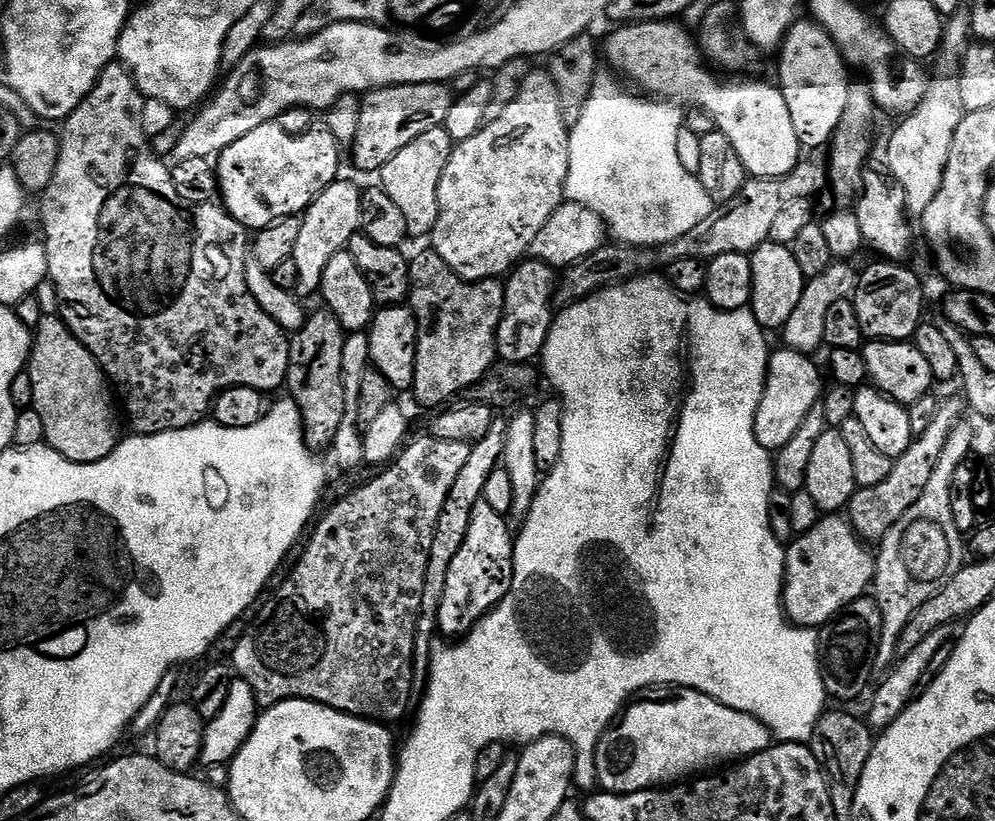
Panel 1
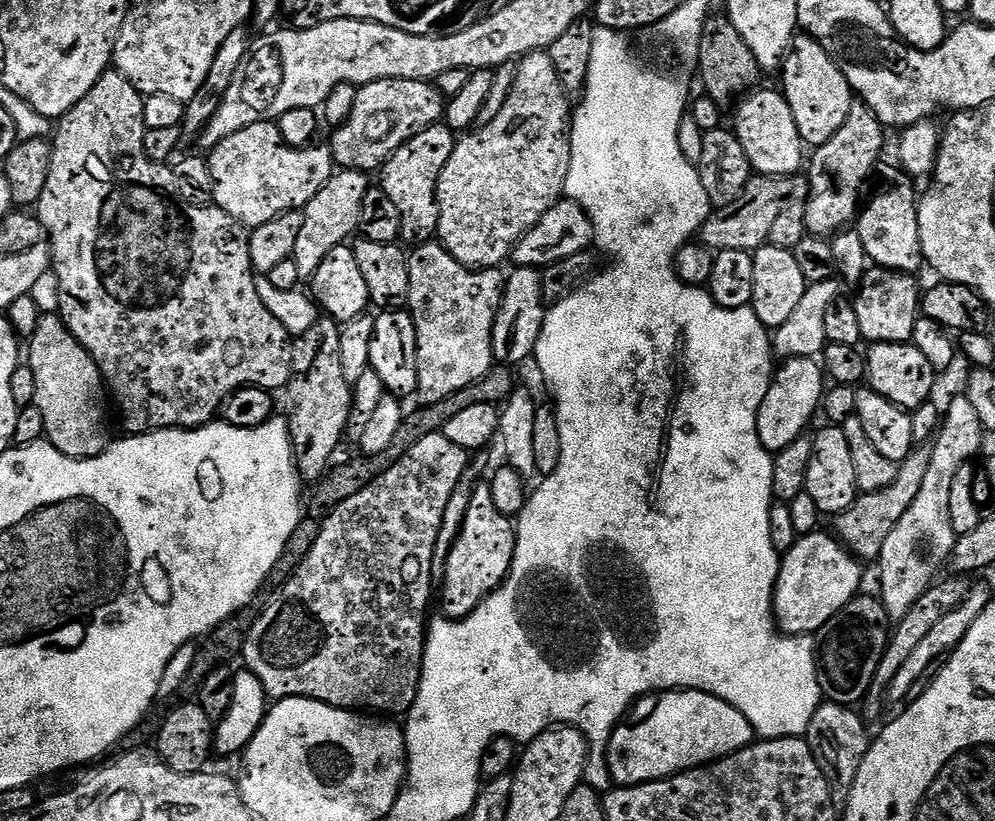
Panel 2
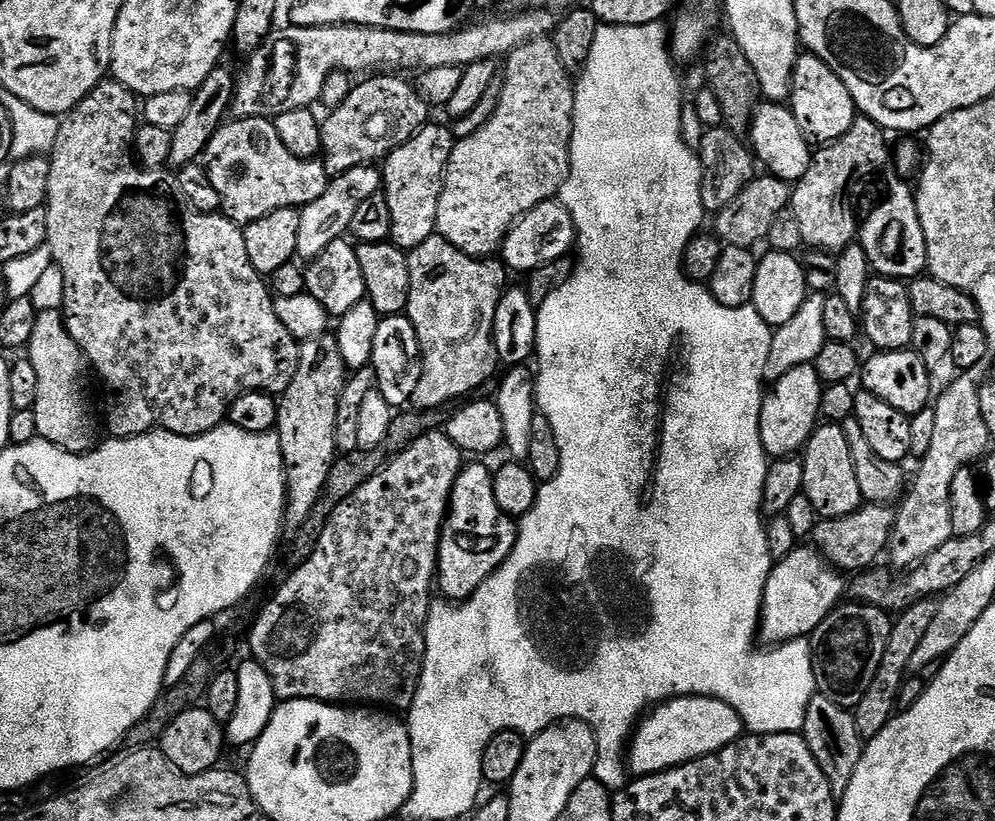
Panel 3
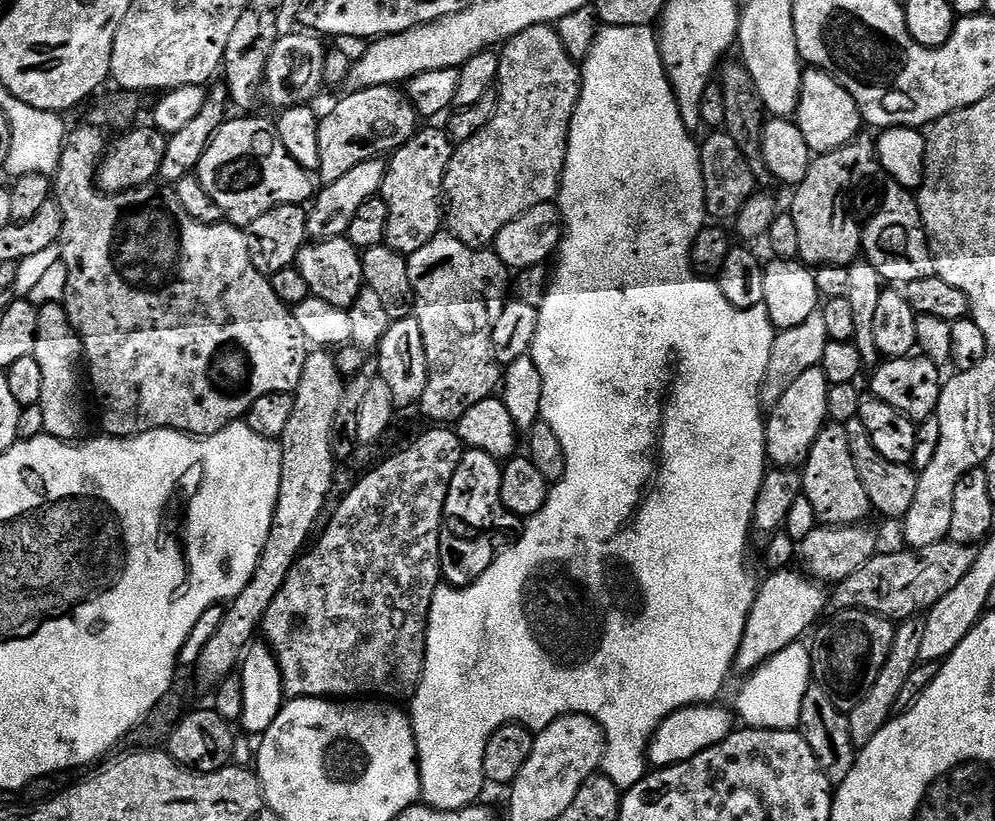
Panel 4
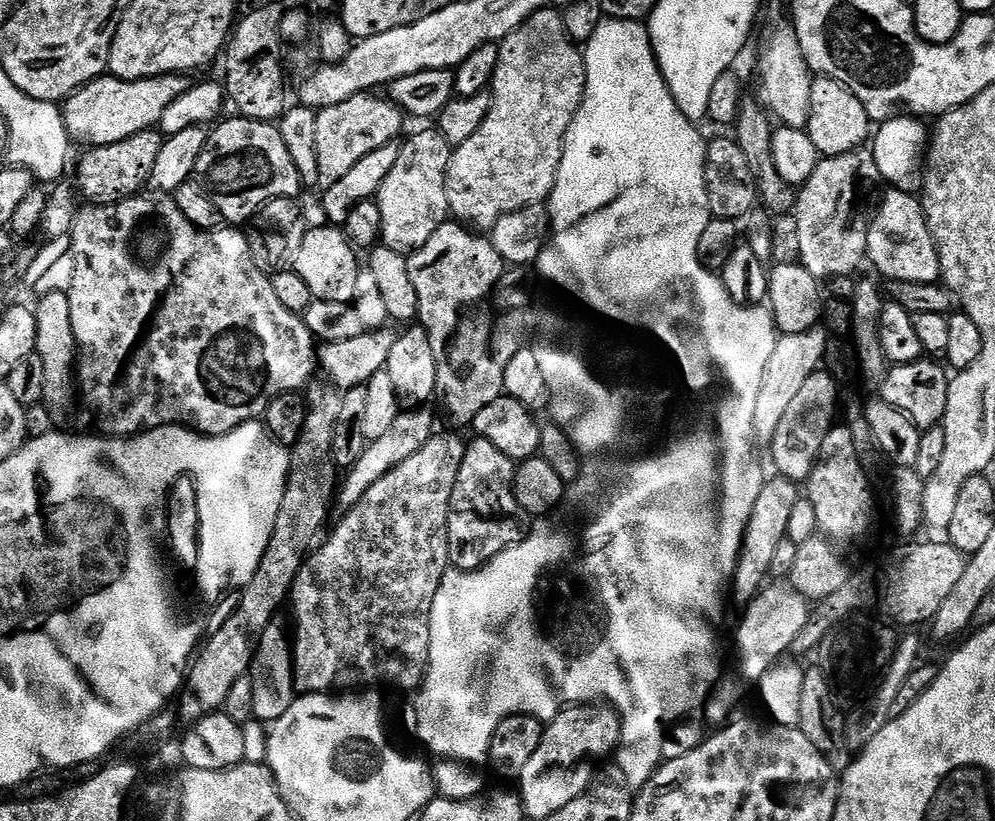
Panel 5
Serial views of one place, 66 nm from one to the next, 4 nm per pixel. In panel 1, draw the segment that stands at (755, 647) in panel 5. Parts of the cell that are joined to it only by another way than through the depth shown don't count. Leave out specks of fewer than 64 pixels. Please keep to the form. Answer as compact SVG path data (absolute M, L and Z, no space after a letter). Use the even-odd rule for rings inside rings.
M824 514L812 529L799 533L787 545L784 558L784 615L799 628L819 630L831 622L850 602L859 600L873 587L876 557L873 549L852 528L843 515Z

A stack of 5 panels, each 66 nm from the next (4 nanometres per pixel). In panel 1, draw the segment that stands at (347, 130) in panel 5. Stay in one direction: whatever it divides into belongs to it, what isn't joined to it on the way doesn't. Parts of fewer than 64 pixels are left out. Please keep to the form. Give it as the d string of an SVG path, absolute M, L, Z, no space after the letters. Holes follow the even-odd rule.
M403 84L402 86L394 86L393 88L373 88L361 99L362 118L358 120L358 134L354 138L354 142L350 145L352 152L352 160L364 172L379 173L382 166L386 166L386 162L390 162L390 158L394 158L394 154L398 154L398 150L402 150L402 146L410 146L410 142L414 142L414 138L418 138L418 134L426 134L426 130L434 130L442 128L446 122L446 114L450 114L450 106L454 99L454 93L448 84Z

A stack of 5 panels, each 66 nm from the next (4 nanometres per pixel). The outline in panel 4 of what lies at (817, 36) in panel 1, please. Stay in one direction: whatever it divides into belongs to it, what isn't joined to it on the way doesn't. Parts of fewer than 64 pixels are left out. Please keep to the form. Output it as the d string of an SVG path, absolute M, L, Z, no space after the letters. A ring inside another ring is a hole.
M809 67L804 72L794 122L802 130L802 138L806 138L806 146L814 154L838 150L862 132L862 117L854 98L830 73L823 72L821 68Z

